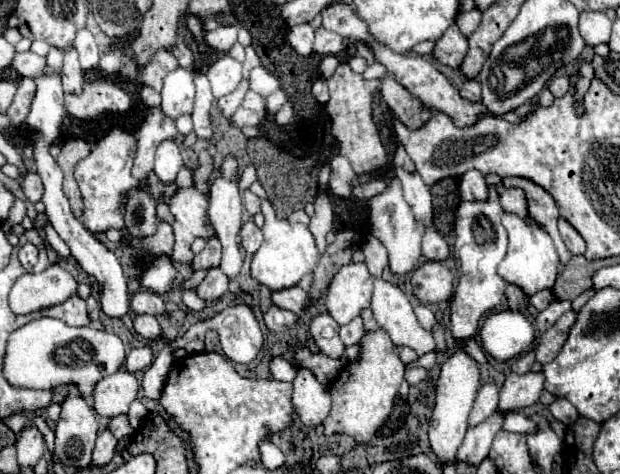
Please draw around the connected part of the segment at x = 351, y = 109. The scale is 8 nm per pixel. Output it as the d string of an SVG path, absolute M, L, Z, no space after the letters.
M343 62L337 66L335 74L327 82L329 82L331 98L325 104L325 110L333 122L333 136L339 142L339 154L351 162L355 174L373 172L385 166L387 152L385 152L377 126L371 120L371 98L379 90L381 80L363 80L361 74L355 74L349 68L349 64Z

